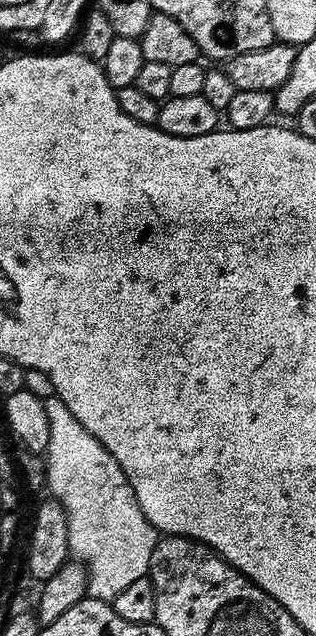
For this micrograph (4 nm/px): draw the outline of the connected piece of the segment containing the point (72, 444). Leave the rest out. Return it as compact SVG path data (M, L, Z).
M51 395L44 400L47 410L47 426L51 426L49 447L43 453L45 461L45 483L52 499L58 500L67 514L67 530L69 531L69 551L80 563L85 565L89 575L88 595L94 600L112 602L115 594L119 594L138 578L149 575L151 554L155 550L159 533L143 514L139 502L135 498L135 490L131 490L131 482L123 474L119 462L111 458L111 454L99 441L87 431L83 422L63 406L58 396Z

